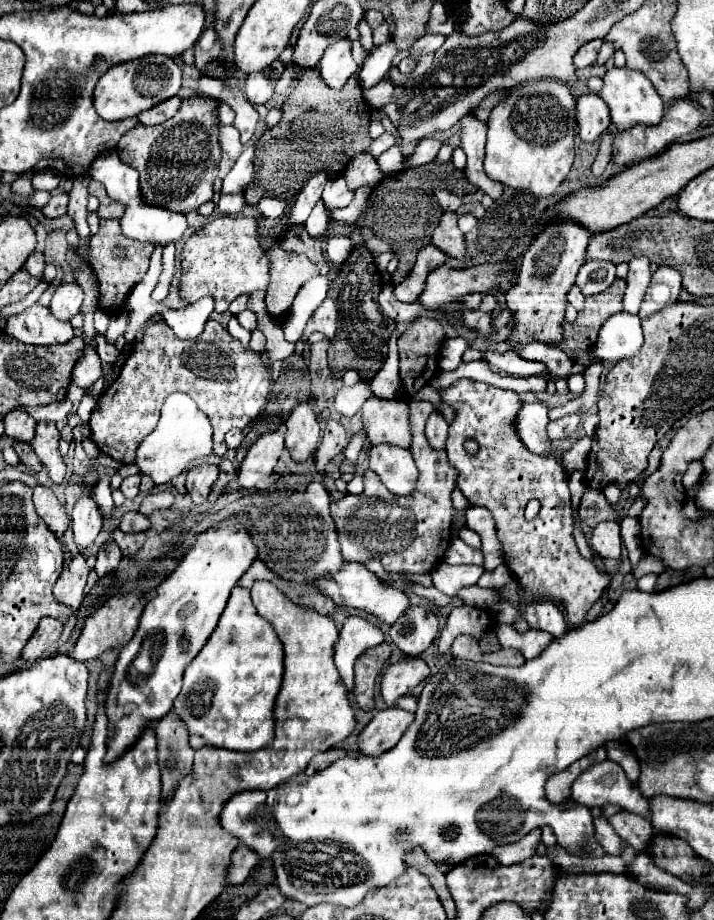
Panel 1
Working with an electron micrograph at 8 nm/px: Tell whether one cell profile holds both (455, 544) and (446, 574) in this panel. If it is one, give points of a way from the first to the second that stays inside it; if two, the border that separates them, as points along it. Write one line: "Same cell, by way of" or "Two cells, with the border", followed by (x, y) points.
Two cells, with the border (442, 563), (450, 565), (476, 564), (483, 566)

